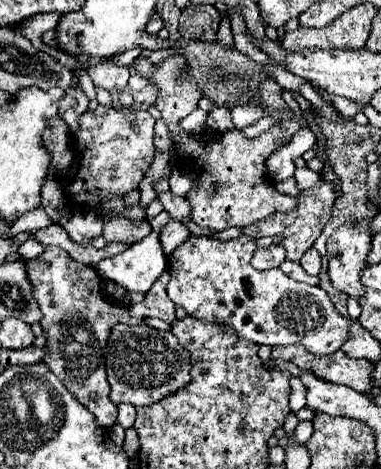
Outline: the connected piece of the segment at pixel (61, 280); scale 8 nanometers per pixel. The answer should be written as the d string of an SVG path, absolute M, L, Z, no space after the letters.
M46 245L44 253L32 259L28 265L28 279L34 287L34 297L42 309L40 325L48 337L48 351L44 355L44 363L58 375L58 379L68 387L68 391L96 417L100 427L112 427L116 423L116 405L110 401L110 385L104 371L104 347L110 333L110 327L116 323L138 325L144 317L158 317L166 323L176 321L176 305L166 295L166 283L170 281L170 273L164 271L162 277L156 279L152 289L146 293L142 303L132 307L118 309L112 303L104 301L100 289L102 279L94 267L74 261L68 251L56 245Z

